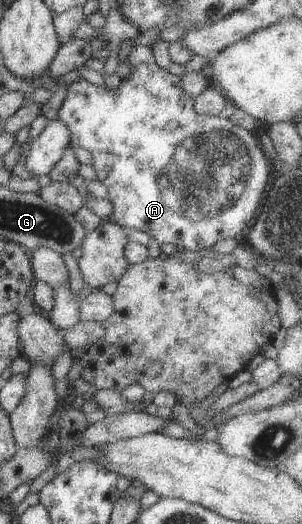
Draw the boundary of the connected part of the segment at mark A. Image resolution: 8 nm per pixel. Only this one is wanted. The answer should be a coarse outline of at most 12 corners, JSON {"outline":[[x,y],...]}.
{"outline":[[135,44],[57,112],[109,219],[177,251],[253,228],[266,147]]}

